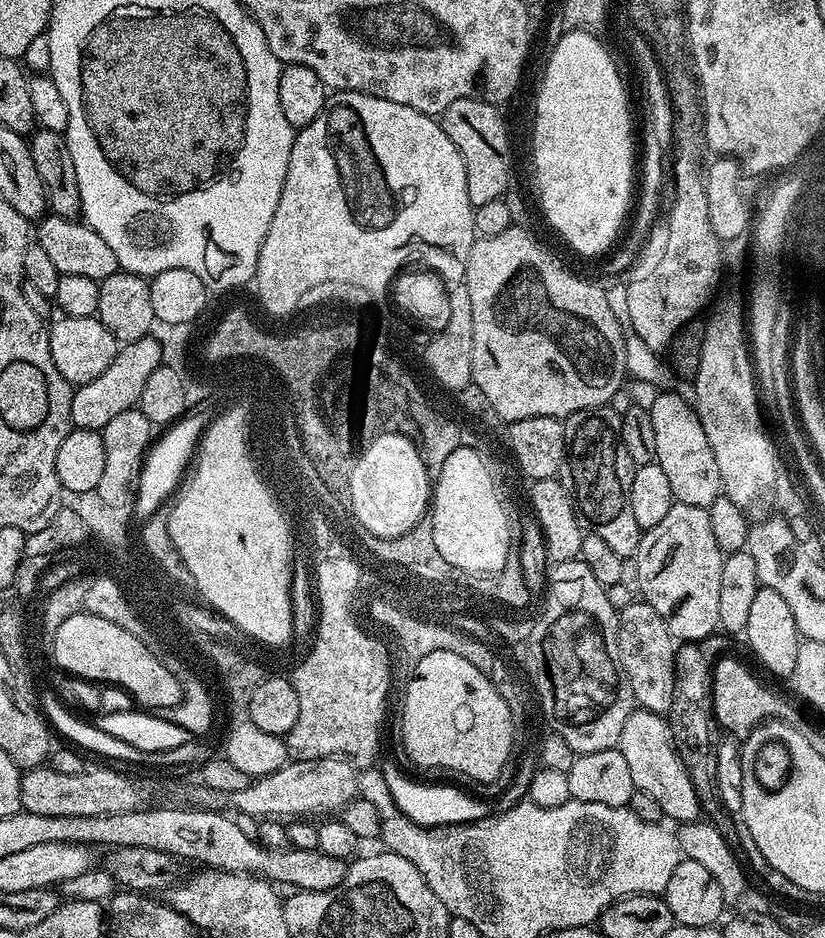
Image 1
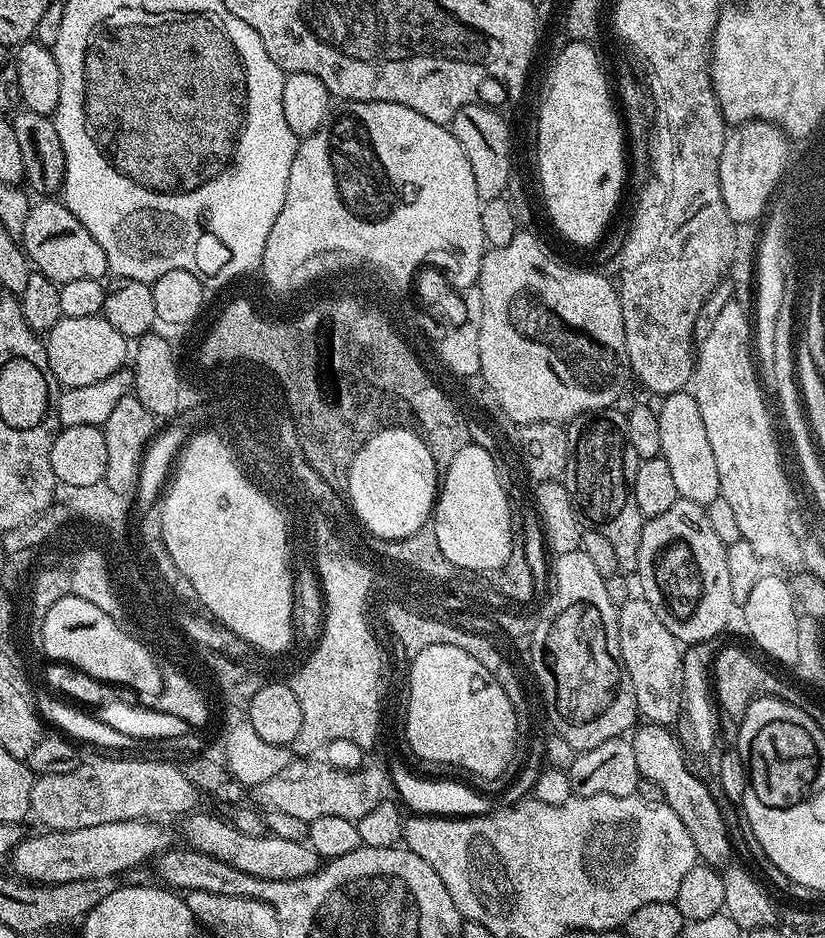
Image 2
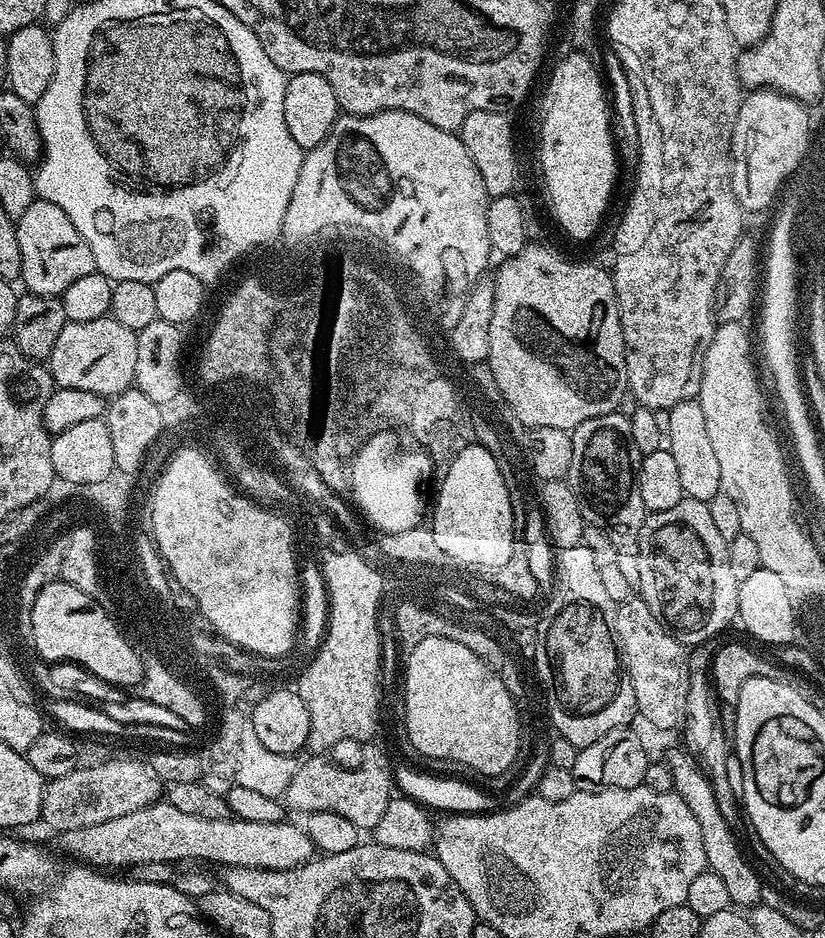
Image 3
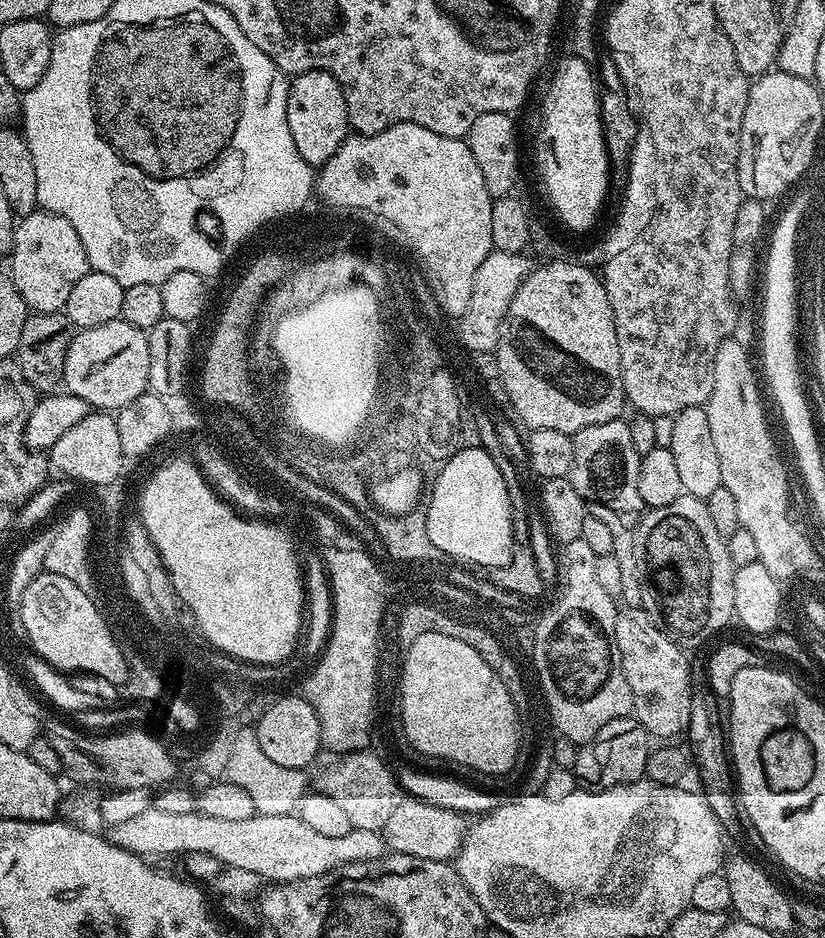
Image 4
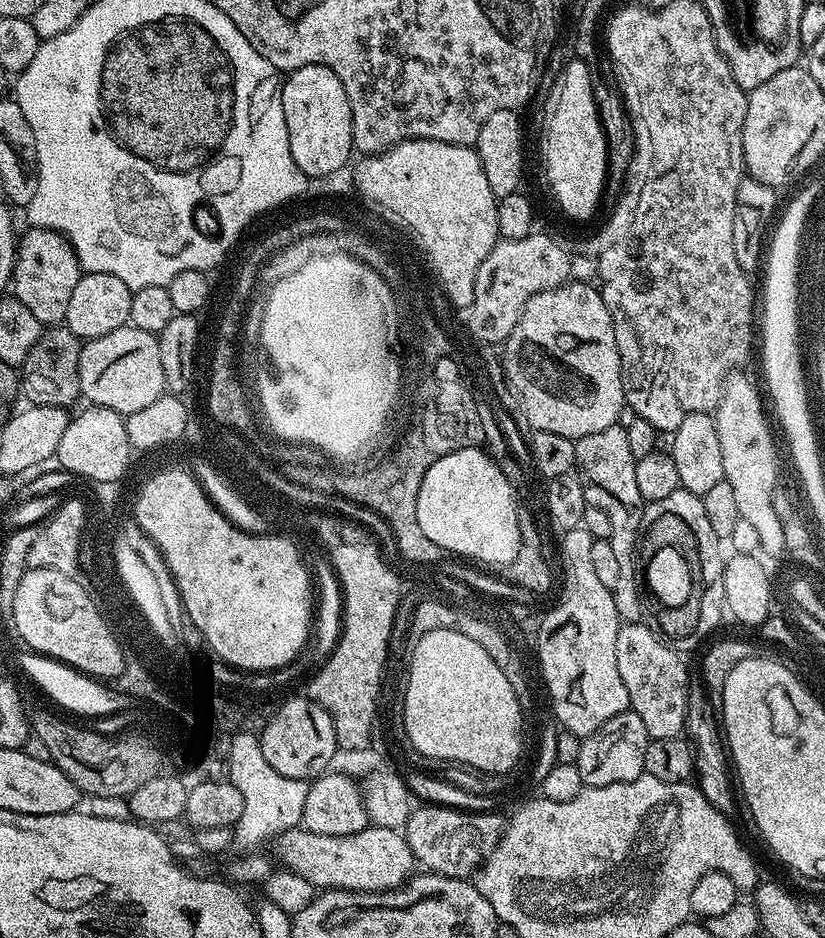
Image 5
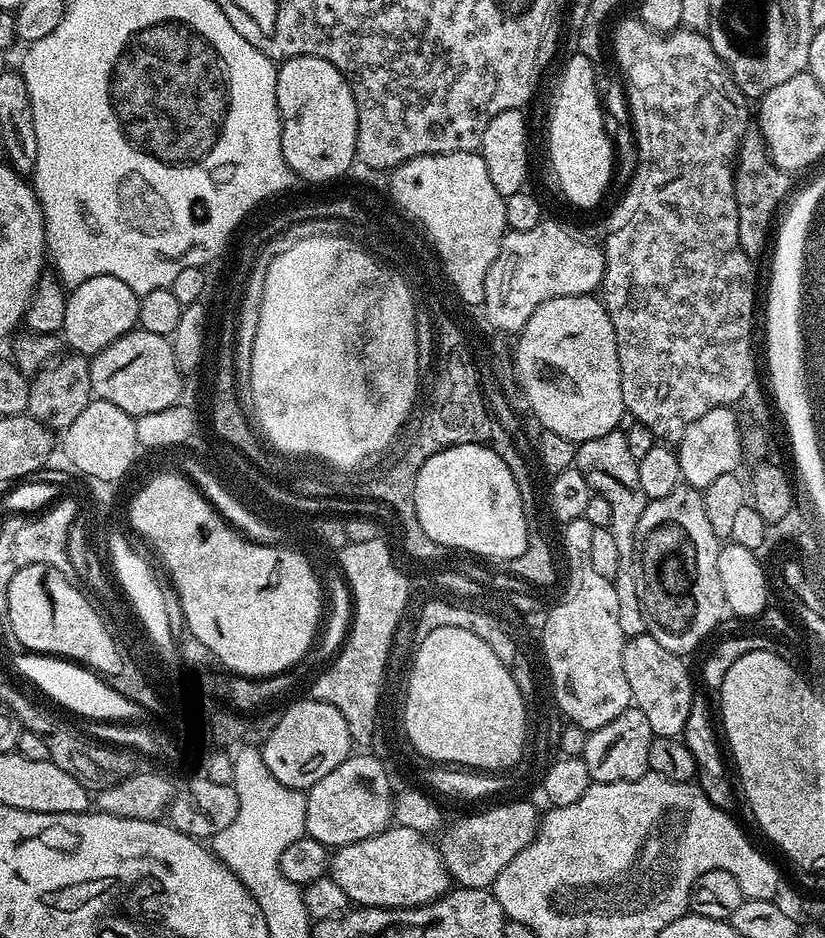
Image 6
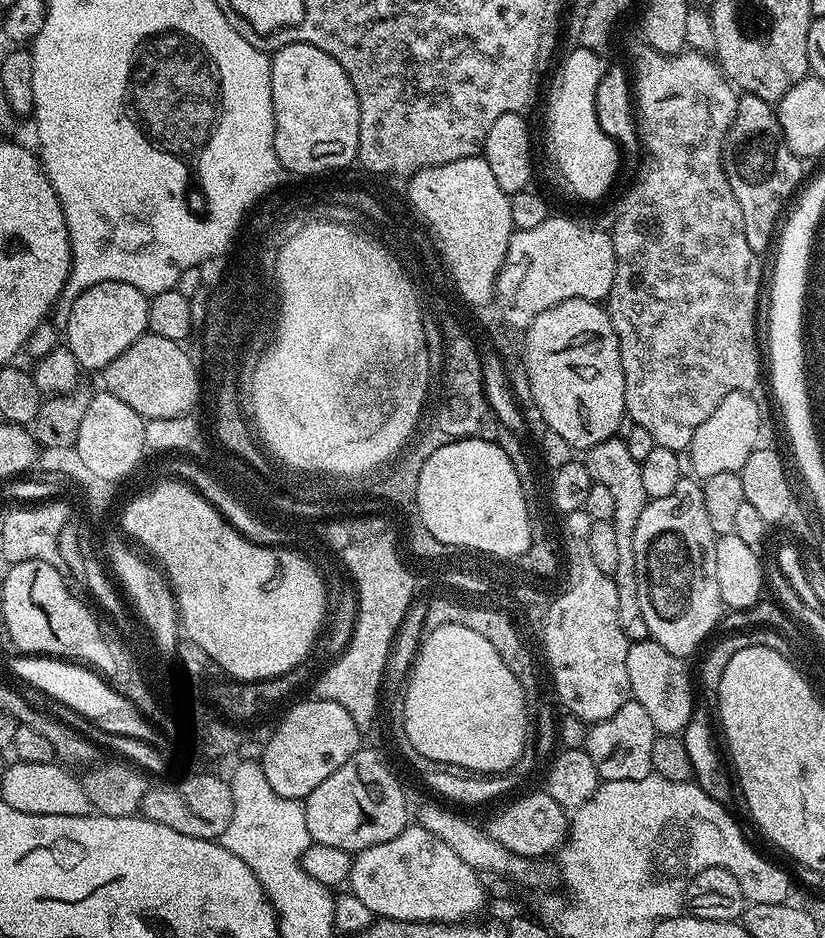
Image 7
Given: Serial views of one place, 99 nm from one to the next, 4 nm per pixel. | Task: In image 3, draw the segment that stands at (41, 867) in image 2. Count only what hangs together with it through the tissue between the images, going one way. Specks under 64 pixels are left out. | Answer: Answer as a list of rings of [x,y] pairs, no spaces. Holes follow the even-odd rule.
[[[157,802],[146,806],[142,810],[134,810],[134,814],[122,814],[122,818],[110,818],[110,822],[98,822],[98,826],[86,826],[82,830],[66,830],[59,833],[60,848],[65,852],[65,857],[73,861],[86,864],[90,868],[97,870],[112,870],[108,868],[132,868],[135,864],[172,864],[175,860],[209,860],[215,866],[254,866],[255,868],[269,868],[270,870],[286,870],[287,868],[297,868],[299,864],[304,864],[307,860],[313,859],[314,849],[310,838],[304,832],[299,823],[288,824],[289,822],[246,822],[229,818],[226,820],[215,820],[214,818],[193,818],[182,810],[177,810],[175,806],[170,806],[166,802]]]

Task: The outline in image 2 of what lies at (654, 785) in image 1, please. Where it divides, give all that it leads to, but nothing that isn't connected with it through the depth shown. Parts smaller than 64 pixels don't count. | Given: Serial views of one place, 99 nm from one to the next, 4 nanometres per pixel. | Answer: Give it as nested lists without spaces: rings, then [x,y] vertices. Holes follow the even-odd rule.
[[[644,722],[631,733],[630,739],[641,777],[657,783],[662,789],[664,803],[670,806],[670,810],[674,810],[674,814],[678,814],[682,826],[686,826],[686,830],[690,833],[697,857],[705,864],[727,865],[731,861],[728,859],[731,857],[733,859],[734,851],[726,825],[719,814],[715,796],[710,794],[708,785],[703,784],[688,769],[688,763],[684,760],[685,751],[680,747],[680,741],[676,739],[675,731],[662,724]]]

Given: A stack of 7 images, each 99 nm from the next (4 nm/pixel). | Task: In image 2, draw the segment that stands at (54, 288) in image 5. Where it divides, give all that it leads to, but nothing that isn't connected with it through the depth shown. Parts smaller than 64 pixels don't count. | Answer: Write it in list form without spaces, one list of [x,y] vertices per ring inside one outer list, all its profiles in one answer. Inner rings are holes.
[[[40,198],[37,201],[28,209],[22,237],[22,247],[31,267],[58,285],[78,278],[103,281],[109,275],[108,263],[102,246],[94,242],[94,234],[90,234],[59,199]]]

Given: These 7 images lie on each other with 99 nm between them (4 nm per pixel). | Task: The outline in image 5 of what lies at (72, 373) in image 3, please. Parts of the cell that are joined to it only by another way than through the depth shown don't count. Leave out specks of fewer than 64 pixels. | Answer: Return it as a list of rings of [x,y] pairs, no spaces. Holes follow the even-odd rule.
[[[125,326],[118,330],[110,330],[110,334],[102,334],[102,338],[83,341],[78,358],[78,382],[80,395],[89,405],[98,408],[109,408],[127,418],[134,410],[143,410],[160,396],[165,395],[164,375],[162,374],[162,358],[158,355],[158,342],[153,333]]]

